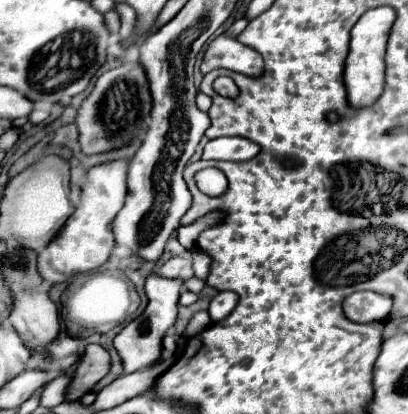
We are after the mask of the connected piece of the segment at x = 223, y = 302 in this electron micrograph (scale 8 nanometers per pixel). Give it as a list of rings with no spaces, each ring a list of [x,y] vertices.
[[[220,291],[212,301],[210,301],[210,307],[208,307],[208,313],[212,317],[212,321],[222,321],[224,317],[228,317],[232,313],[232,309],[236,307],[238,303],[238,295],[234,291]]]

